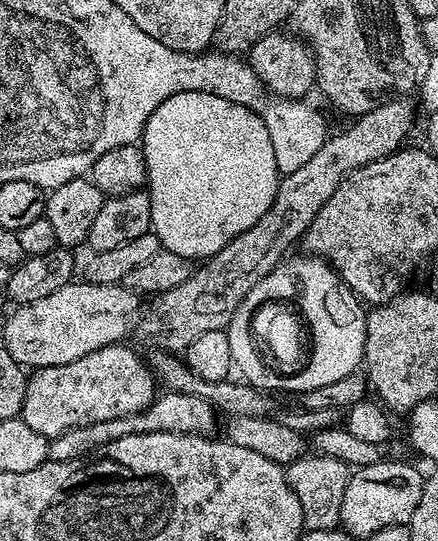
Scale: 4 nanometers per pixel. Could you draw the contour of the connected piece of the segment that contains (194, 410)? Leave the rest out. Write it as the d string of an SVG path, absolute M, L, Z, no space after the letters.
M164 390L156 394L153 402L143 411L133 413L129 417L113 417L113 421L97 421L93 425L81 425L61 433L47 445L47 457L52 463L68 463L74 459L82 459L98 452L109 441L117 441L117 437L133 437L137 433L185 433L186 435L210 436L215 427L217 412L209 401L189 393L177 393Z

